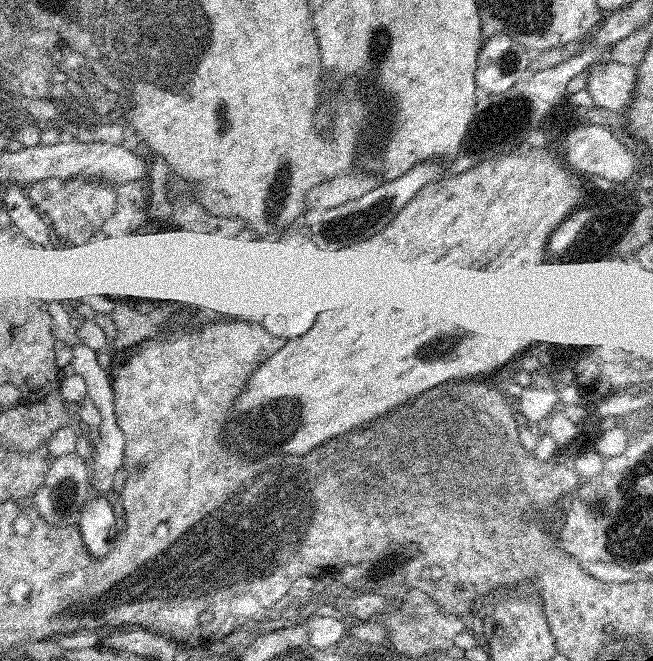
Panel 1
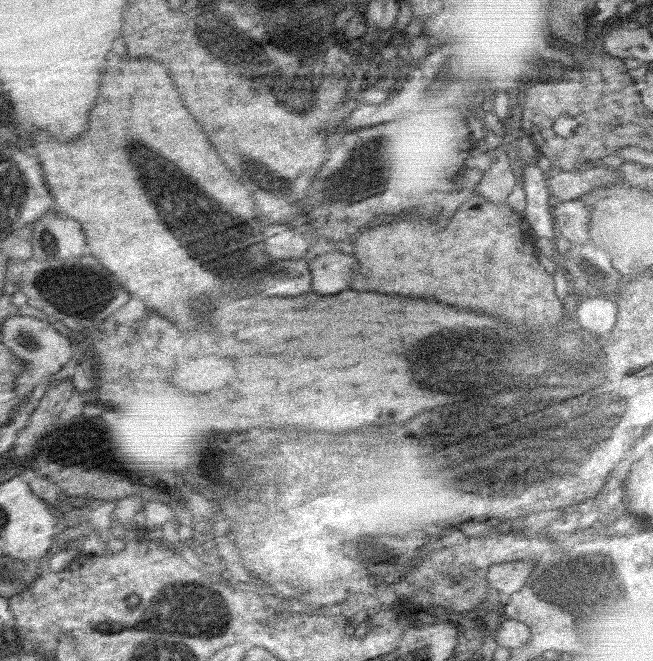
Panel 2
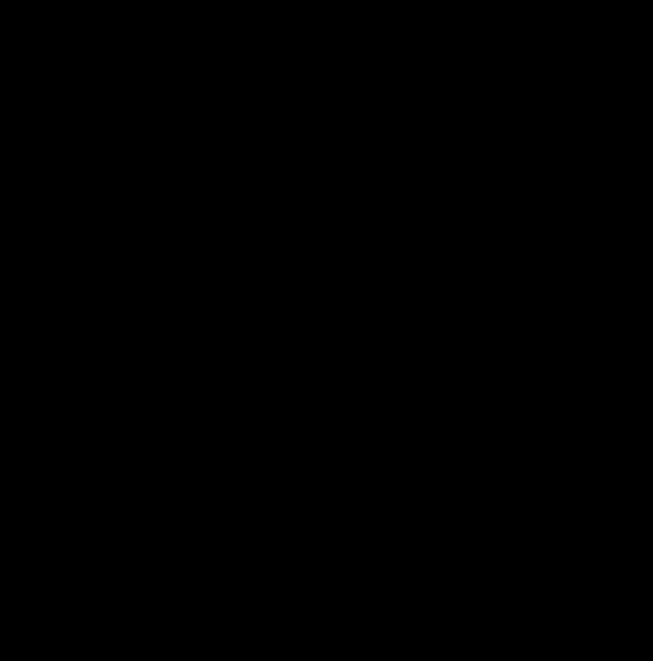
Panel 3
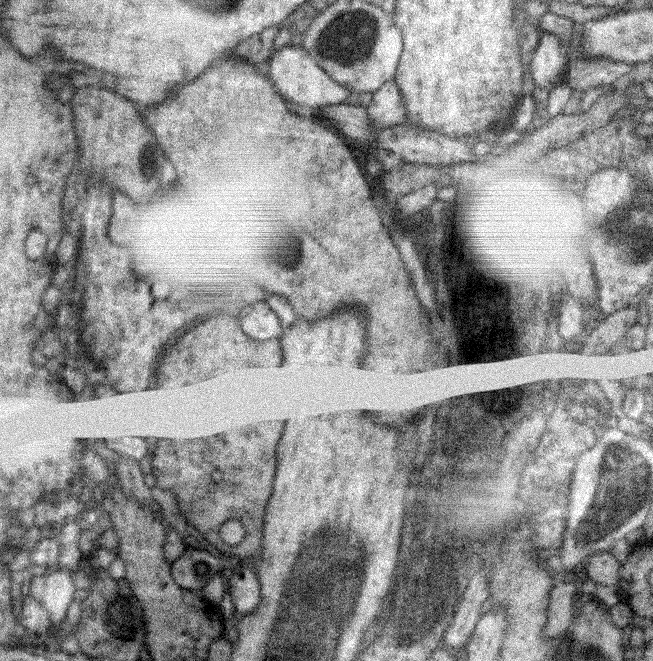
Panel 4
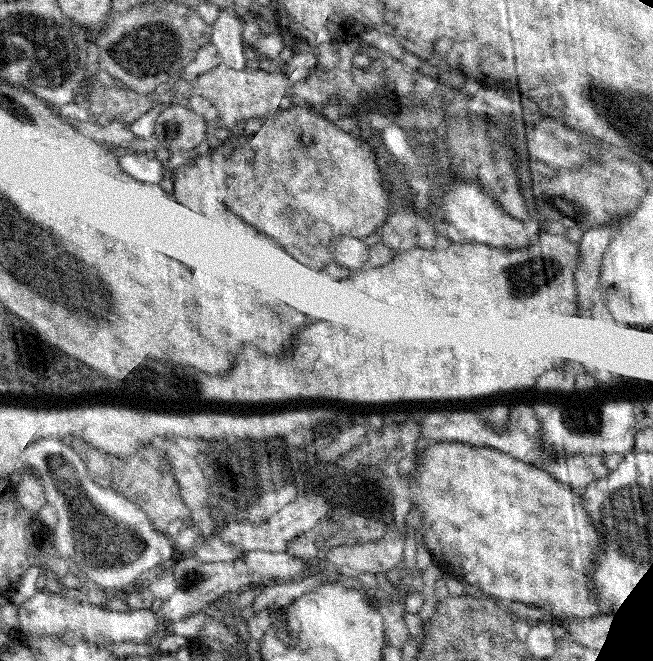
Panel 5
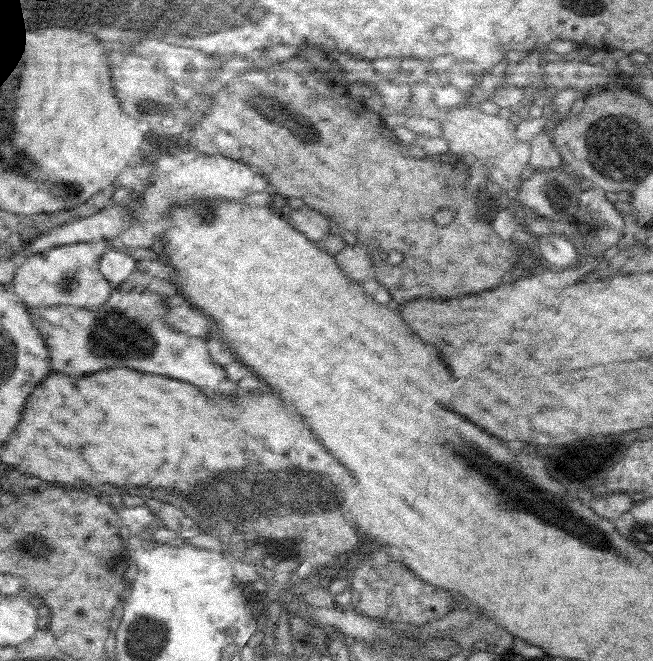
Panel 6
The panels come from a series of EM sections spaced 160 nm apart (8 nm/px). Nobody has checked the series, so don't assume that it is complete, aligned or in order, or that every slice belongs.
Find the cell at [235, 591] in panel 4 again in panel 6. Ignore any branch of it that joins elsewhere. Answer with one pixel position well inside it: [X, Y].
[558, 252]

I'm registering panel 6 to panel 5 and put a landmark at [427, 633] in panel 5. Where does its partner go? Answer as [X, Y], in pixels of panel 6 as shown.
[102, 547]

